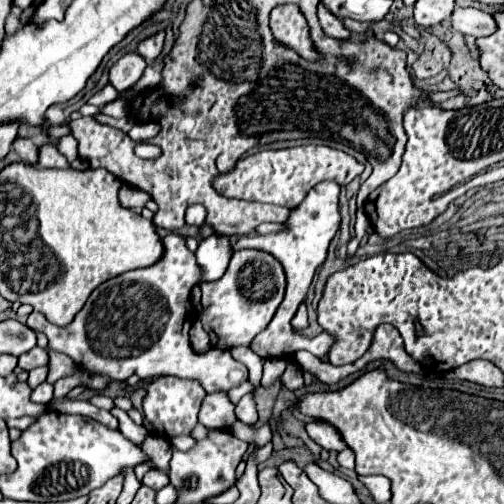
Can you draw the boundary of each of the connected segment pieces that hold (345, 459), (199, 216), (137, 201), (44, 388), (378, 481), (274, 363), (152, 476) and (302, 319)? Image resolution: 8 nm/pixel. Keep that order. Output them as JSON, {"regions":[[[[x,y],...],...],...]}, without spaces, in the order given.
{"regions":[[[[346,448],[345,450],[338,453],[337,461],[339,465],[346,469],[355,469],[355,455],[350,448]]],[[[201,204],[191,205],[187,208],[185,221],[189,225],[199,227],[205,222],[206,209]]],[[[123,185],[121,191],[119,191],[119,201],[123,207],[129,207],[129,209],[143,209],[147,205],[147,201],[151,201],[151,195],[147,191],[141,191],[137,187],[129,187],[129,185]]],[[[41,383],[33,393],[31,393],[31,401],[35,403],[45,403],[49,405],[53,401],[53,385],[51,383]]],[[[367,475],[367,477],[359,477],[361,483],[371,491],[371,497],[377,503],[389,503],[391,499],[391,483],[387,477],[383,475]]],[[[283,357],[267,359],[267,361],[265,361],[265,373],[263,373],[261,385],[263,385],[263,387],[271,387],[275,381],[281,379],[281,375],[285,373],[285,369],[287,369],[287,361],[285,361]]],[[[151,469],[151,471],[145,473],[145,477],[141,479],[141,483],[147,485],[147,487],[151,487],[151,489],[155,489],[155,491],[159,491],[159,489],[163,489],[169,483],[169,477],[167,477],[165,471]]],[[[301,305],[299,309],[297,309],[297,313],[295,313],[295,317],[293,317],[293,329],[295,331],[303,331],[303,329],[307,329],[309,327],[309,319],[307,319],[307,307],[305,305]]]]}

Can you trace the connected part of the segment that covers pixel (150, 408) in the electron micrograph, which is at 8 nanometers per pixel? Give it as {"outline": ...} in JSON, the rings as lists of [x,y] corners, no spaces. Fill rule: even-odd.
{"outline":[[[163,375],[149,385],[143,397],[143,415],[151,423],[155,435],[161,435],[167,439],[173,439],[179,435],[191,435],[193,427],[197,425],[199,407],[205,395],[207,395],[205,389],[195,379],[177,379],[171,375]]]}

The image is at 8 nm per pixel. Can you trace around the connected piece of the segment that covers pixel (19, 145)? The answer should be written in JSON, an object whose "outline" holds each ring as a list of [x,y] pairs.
{"outline":[[[17,137],[13,141],[13,149],[21,157],[21,161],[27,161],[27,163],[33,163],[33,165],[37,163],[37,145],[31,139]]]}

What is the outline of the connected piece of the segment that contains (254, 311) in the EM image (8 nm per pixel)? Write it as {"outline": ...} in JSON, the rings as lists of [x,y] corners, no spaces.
{"outline":[[[233,251],[225,275],[213,283],[201,283],[201,291],[203,311],[199,321],[211,337],[211,345],[219,349],[233,349],[239,345],[249,347],[255,335],[269,325],[279,303],[283,301],[285,273],[281,263],[265,251]]]}

